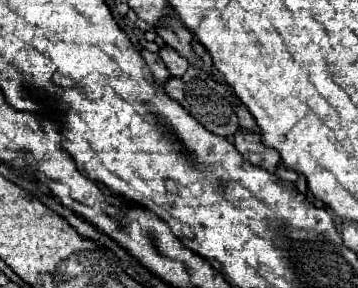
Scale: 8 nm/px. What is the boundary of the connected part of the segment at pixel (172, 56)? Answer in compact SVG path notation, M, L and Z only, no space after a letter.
M164 46L158 54L160 54L160 58L164 60L164 64L166 64L166 68L170 70L172 76L182 76L182 74L188 70L188 62L186 62L186 58L182 58L174 48Z

